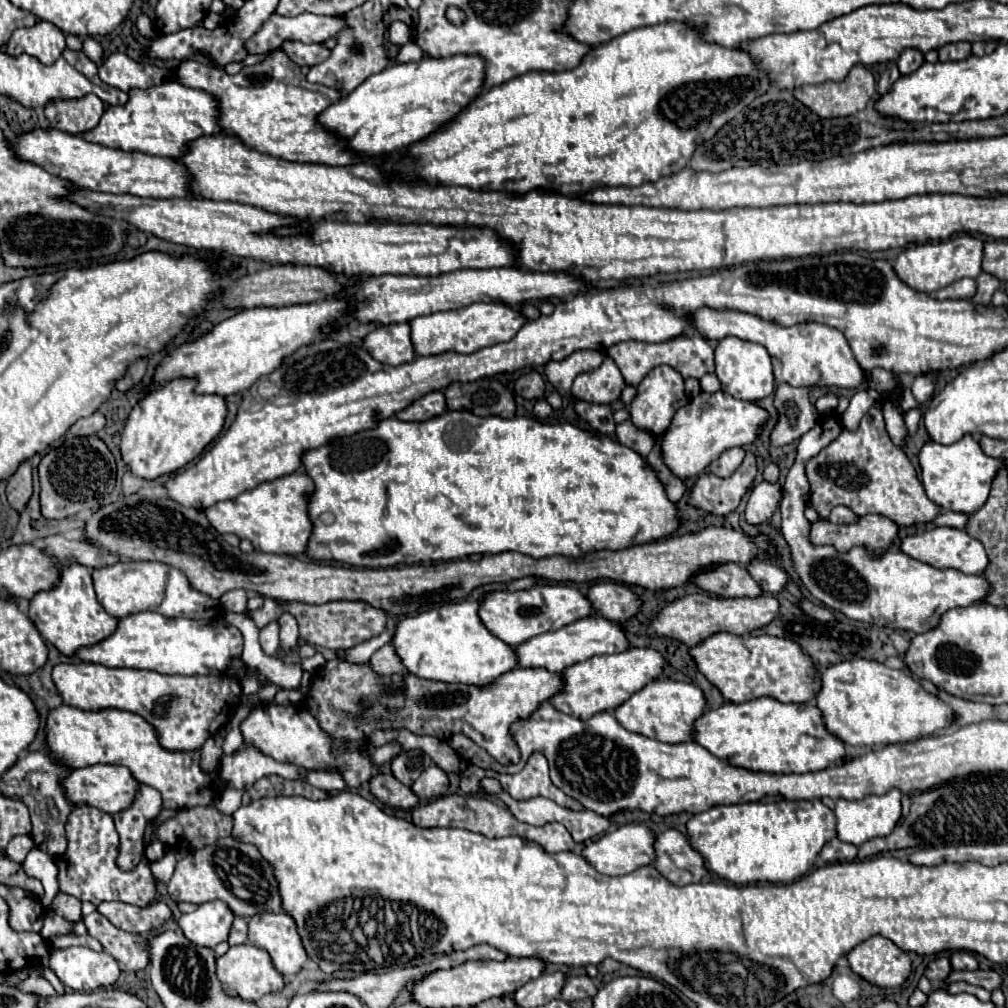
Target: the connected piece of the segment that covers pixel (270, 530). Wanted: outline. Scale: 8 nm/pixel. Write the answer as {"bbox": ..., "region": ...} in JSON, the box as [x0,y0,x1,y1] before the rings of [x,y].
{"bbox":[205,470,315,556],"region":[[[297,470],[273,482],[263,482],[257,488],[245,490],[233,500],[217,502],[205,510],[205,516],[219,534],[231,532],[237,534],[239,538],[247,538],[251,540],[255,550],[269,554],[299,556],[307,552],[307,542],[313,530],[311,518],[307,514],[307,506],[313,492],[315,484],[311,476],[303,470]]]}

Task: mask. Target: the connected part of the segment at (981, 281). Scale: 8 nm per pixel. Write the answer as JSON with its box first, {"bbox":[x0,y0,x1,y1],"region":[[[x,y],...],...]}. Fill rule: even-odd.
{"bbox":[973,272,999,304],"region":[[[981,272],[977,276],[977,294],[973,296],[973,304],[991,304],[991,296],[993,292],[999,288],[999,280],[993,276],[993,274],[987,274],[987,272]]]}

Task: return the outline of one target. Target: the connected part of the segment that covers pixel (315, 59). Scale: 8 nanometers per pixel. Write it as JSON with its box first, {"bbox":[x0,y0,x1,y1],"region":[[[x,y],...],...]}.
{"bbox":[281,42,329,68],"region":[[[283,42],[281,46],[287,56],[299,64],[301,68],[311,68],[319,62],[323,62],[329,56],[329,50],[323,48],[321,44],[303,44],[303,42]]]}

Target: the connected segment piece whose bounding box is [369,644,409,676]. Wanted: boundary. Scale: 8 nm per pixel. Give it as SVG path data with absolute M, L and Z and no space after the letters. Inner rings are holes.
M391 644L377 650L371 656L369 664L373 666L373 670L377 670L383 676L391 676L391 674L403 674L405 676L405 674L409 674L407 668L403 666L403 662L399 662L399 654L395 654L395 646L391 646Z

